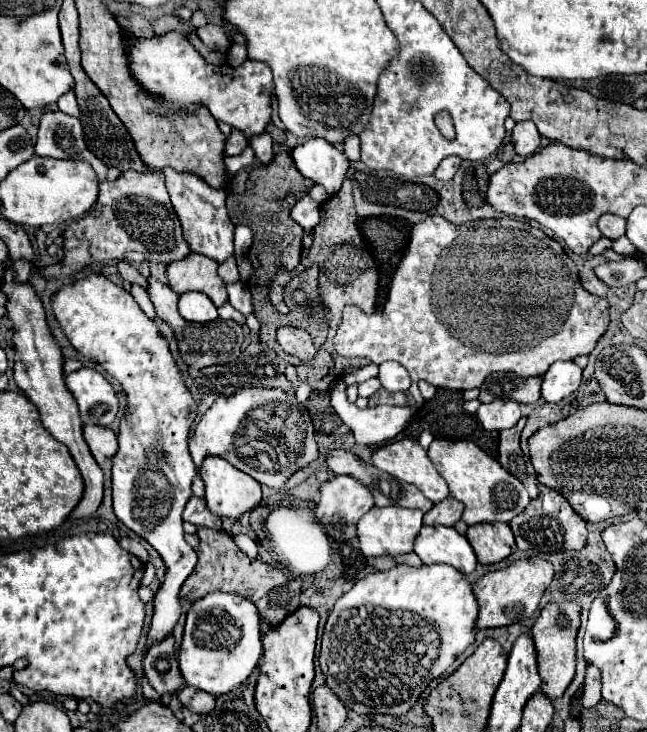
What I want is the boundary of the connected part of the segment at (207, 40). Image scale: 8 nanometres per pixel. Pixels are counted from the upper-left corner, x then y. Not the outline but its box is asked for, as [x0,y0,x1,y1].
[197,24,229,50]

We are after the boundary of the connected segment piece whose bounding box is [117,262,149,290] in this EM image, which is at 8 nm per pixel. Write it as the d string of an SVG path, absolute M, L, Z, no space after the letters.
M119 262L119 264L117 264L117 270L119 270L119 276L121 276L123 280L127 280L127 282L131 282L131 284L139 284L141 288L149 290L147 278L143 278L143 276L137 272L135 266L131 266L131 264L127 264L127 262Z

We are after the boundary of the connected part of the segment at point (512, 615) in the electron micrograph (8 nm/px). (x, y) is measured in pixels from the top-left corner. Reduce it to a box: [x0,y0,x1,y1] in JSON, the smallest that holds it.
[473,558,553,628]

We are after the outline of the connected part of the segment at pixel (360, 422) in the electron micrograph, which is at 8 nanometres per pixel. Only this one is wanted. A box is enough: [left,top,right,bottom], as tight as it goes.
[331,380,413,446]

